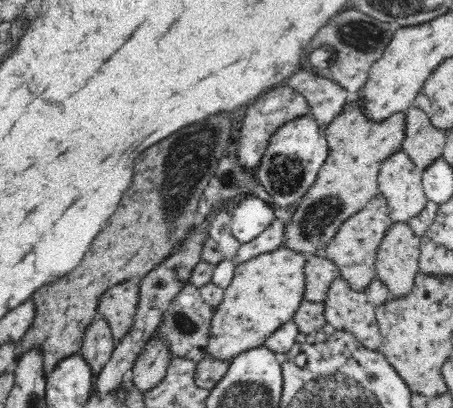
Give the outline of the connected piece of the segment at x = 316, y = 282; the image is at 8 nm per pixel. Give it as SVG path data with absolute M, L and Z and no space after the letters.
M322 253L308 256L303 271L306 281L303 296L313 302L324 302L329 287L336 279L341 278L337 265Z

